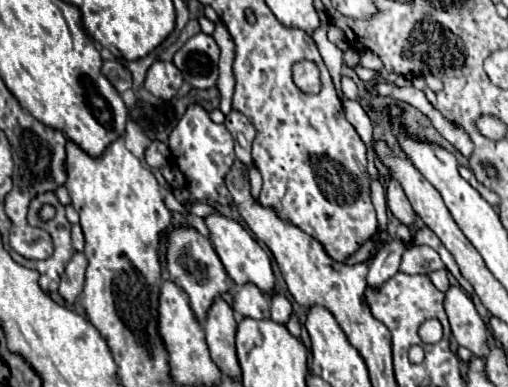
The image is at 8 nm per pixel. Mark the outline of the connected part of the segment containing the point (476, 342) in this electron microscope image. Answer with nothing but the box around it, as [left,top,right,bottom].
[446,286,490,360]

